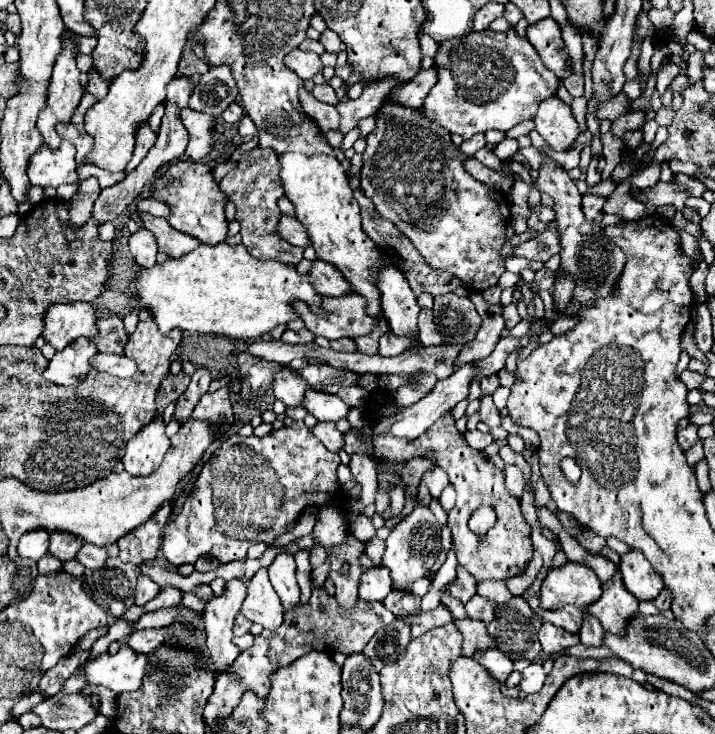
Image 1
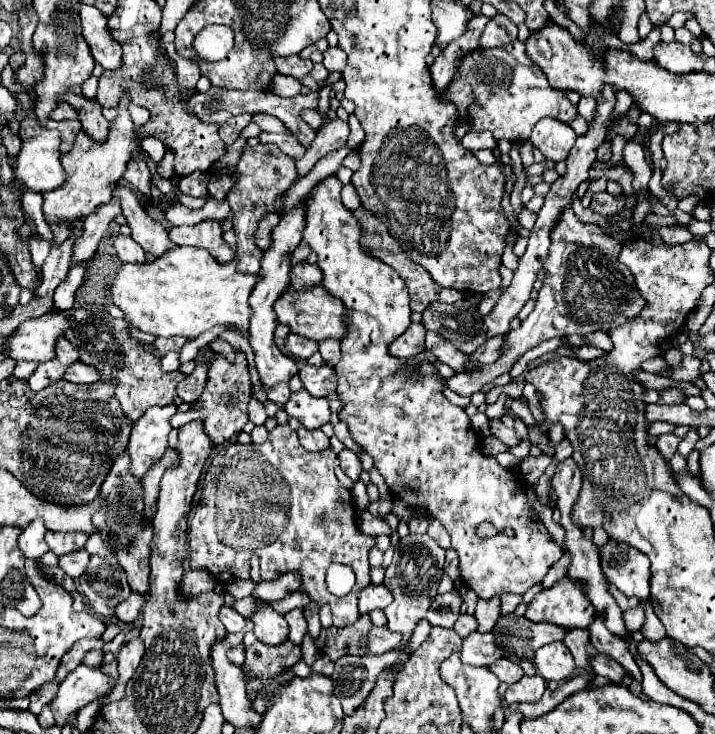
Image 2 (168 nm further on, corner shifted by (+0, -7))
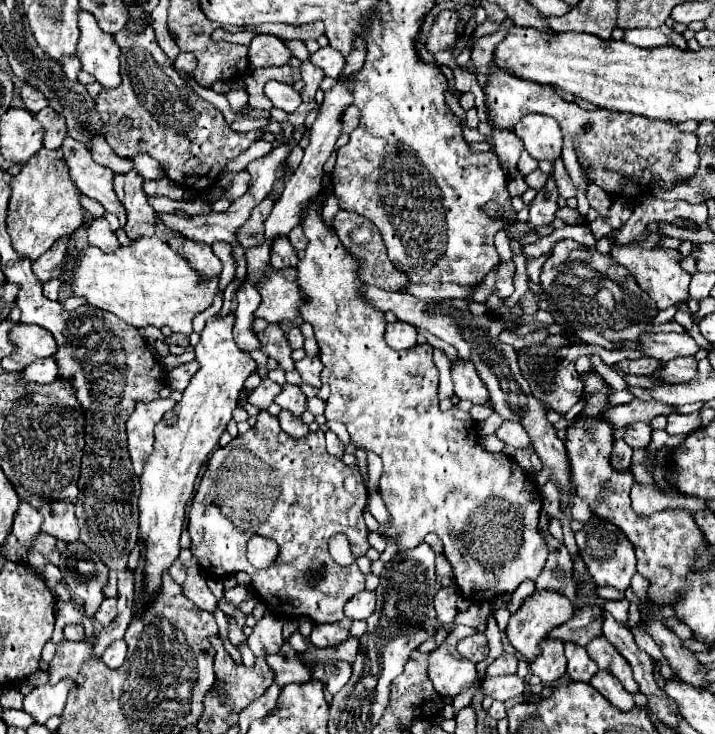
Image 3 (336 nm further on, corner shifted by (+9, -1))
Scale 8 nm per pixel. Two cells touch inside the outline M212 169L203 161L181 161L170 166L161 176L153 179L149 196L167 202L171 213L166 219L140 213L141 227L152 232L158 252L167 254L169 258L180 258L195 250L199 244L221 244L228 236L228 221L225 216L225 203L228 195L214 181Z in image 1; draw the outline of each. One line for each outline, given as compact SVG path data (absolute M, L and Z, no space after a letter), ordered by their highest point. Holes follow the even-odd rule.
M181 161L171 165L163 175L153 179L151 188L154 186L154 190L149 192L149 196L167 202L171 207L166 221L172 228L193 236L200 243L221 244L228 236L228 221L224 212L228 195L220 190L219 184L214 180L212 169L203 161Z
M140 213L139 215L142 222L141 227L152 232L154 239L156 239L158 252L167 254L169 258L180 258L201 244L193 236L178 232L169 226L164 218L154 217L148 213Z

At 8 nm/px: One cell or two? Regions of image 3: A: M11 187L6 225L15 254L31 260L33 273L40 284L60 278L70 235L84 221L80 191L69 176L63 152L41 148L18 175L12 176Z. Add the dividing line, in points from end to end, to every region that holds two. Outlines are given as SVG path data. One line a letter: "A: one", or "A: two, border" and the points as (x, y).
A: two, border (68, 239), (61, 238), (32, 262)

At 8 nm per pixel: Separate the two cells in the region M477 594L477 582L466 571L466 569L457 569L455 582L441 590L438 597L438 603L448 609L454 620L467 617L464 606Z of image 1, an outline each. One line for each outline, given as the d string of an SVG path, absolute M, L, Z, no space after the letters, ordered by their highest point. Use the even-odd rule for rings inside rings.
M457 569L457 577L455 582L443 588L445 592L452 595L462 604L467 604L474 595L477 594L477 582L466 571L466 569Z
M444 589L441 590L441 594L438 597L438 603L448 609L448 612L450 612L455 621L467 617L464 608L465 604L462 604L460 600L449 595Z

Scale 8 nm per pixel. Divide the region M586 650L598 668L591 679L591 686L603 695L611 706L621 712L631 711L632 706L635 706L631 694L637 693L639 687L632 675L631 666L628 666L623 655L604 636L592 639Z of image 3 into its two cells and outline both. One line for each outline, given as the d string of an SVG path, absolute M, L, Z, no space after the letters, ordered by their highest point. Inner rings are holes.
M599 636L592 639L586 650L591 659L597 663L598 670L608 671L613 677L617 678L627 693L635 694L639 691L634 675L632 675L631 666L628 666L623 655L608 642L606 637Z
M597 670L590 684L600 695L603 695L604 699L607 699L608 703L611 703L611 706L621 712L629 712L632 706L635 706L633 696L627 693L625 688L621 686L621 682L608 671Z

